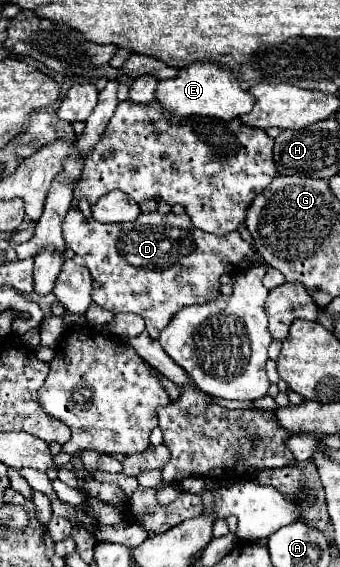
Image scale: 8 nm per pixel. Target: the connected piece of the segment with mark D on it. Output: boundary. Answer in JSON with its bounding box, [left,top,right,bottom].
[63,208,263,340]

